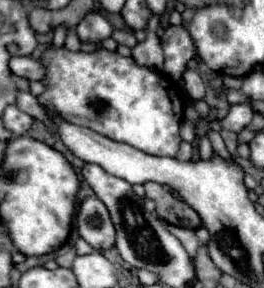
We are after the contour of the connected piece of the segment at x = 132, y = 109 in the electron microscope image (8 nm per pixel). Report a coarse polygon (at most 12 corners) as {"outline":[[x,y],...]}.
{"outline":[[51,46],[37,100],[153,156],[177,154],[183,98],[99,48]]}

